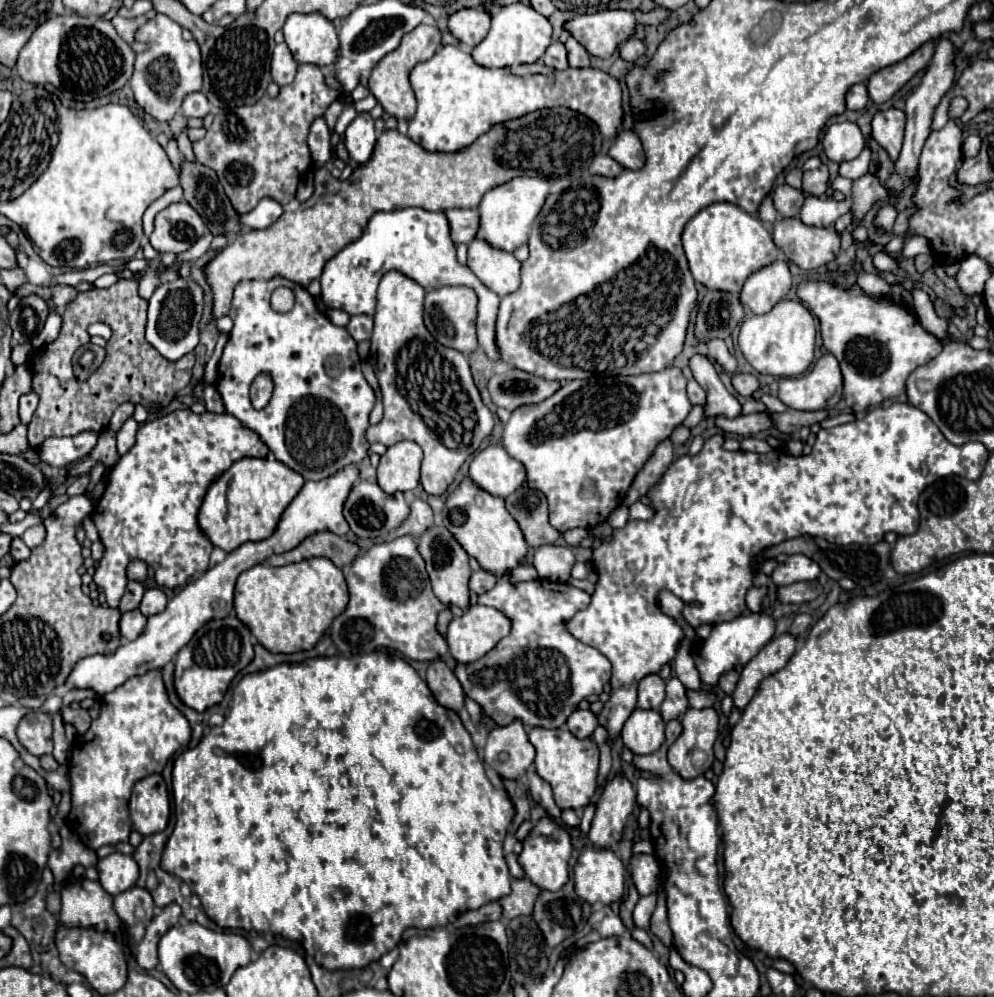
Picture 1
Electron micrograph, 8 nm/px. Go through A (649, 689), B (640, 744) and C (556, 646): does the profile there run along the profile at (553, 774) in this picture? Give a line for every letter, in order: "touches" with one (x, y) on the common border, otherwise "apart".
A: apart
B: apart
C: touches (546, 727)

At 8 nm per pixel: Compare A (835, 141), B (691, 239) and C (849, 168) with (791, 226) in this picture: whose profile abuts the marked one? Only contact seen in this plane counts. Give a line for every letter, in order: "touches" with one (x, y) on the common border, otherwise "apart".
A: apart
B: touches (774, 242)
C: apart

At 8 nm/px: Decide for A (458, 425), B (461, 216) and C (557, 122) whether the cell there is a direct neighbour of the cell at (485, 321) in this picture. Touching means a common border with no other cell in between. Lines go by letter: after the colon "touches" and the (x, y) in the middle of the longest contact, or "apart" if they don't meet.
A: touches (400, 273)
B: touches (449, 229)
C: touches (368, 222)

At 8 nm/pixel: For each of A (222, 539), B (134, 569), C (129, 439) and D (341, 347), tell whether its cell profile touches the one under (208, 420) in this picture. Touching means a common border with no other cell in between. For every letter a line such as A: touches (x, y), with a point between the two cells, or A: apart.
A: touches (208, 488)
B: touches (132, 560)
C: touches (134, 442)
D: touches (250, 429)

